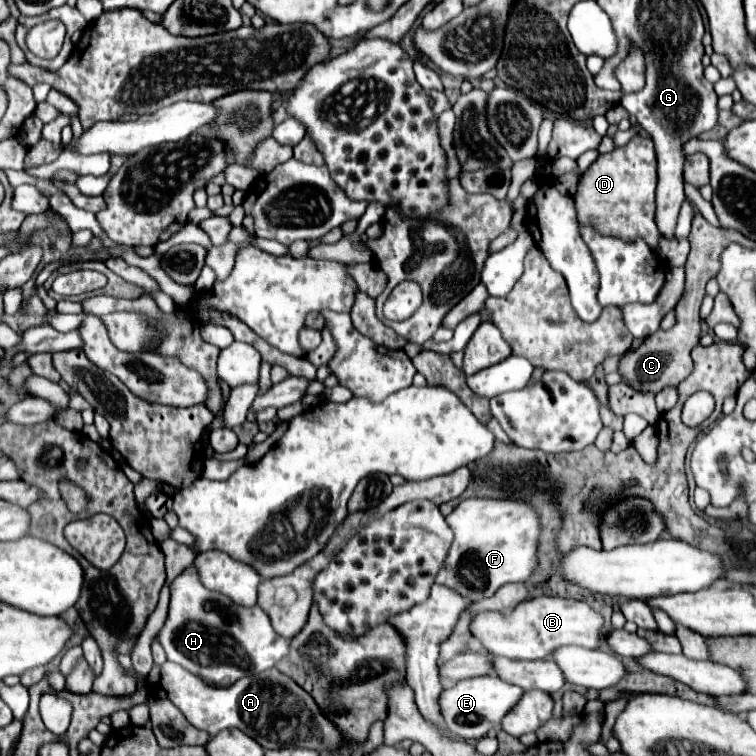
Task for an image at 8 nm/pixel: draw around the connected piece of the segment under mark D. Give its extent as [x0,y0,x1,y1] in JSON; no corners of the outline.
[574,136,660,252]

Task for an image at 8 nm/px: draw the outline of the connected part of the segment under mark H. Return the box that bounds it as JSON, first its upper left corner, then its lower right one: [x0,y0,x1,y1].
[158,566,290,686]

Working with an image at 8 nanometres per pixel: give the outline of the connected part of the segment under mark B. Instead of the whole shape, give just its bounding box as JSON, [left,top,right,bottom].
[470,596,604,660]

